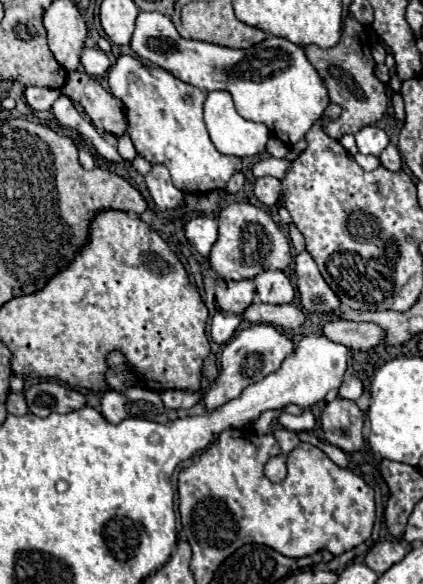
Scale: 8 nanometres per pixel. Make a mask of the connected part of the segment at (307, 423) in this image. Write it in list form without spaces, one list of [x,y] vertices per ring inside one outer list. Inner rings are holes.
[[[304,409],[302,415],[290,415],[290,413],[282,413],[278,417],[278,425],[284,427],[284,429],[290,429],[290,431],[310,431],[314,427],[316,419],[314,415],[310,413],[310,409]]]

